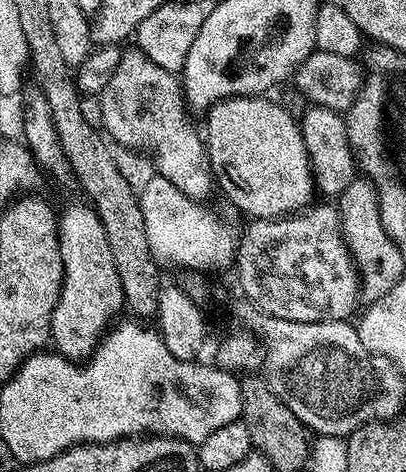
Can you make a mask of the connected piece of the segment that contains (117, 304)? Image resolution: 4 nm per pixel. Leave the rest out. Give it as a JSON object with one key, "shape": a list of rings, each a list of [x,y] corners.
{"shape":[[[86,201],[83,202],[71,202],[63,211],[60,209],[57,214],[63,283],[51,317],[51,342],[58,353],[72,360],[90,359],[92,352],[99,344],[99,339],[120,317],[119,309],[122,311],[125,306],[121,276],[117,276],[117,264],[113,264],[113,252],[109,252],[109,236],[105,236],[105,228],[94,206]]]}

